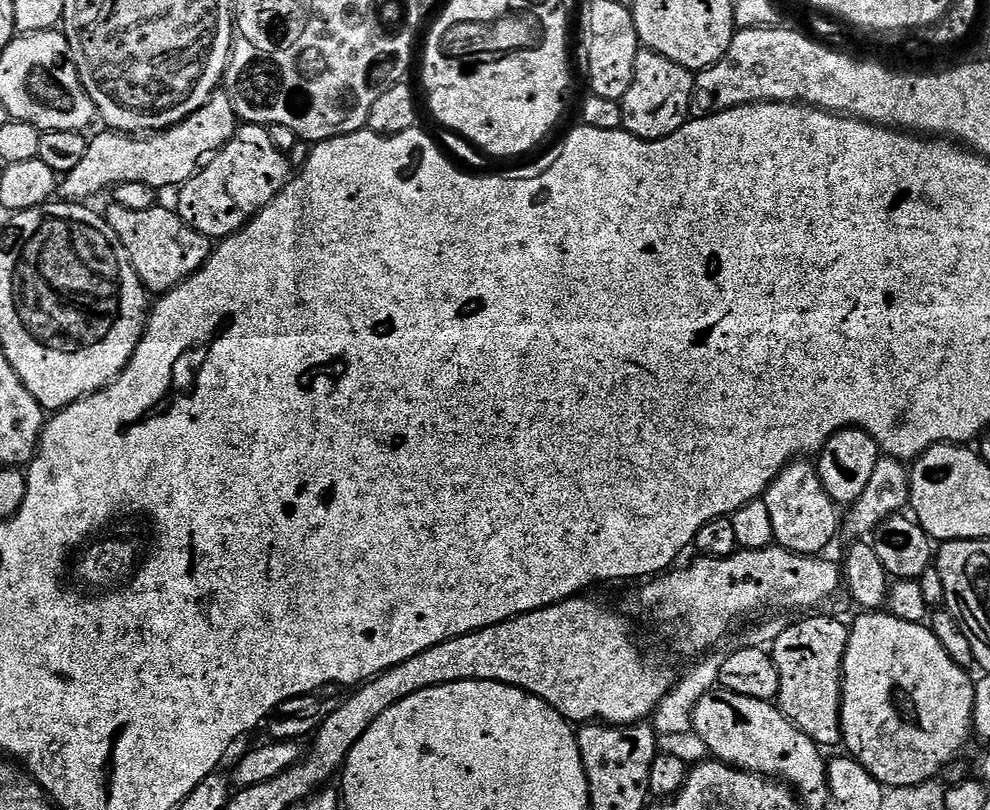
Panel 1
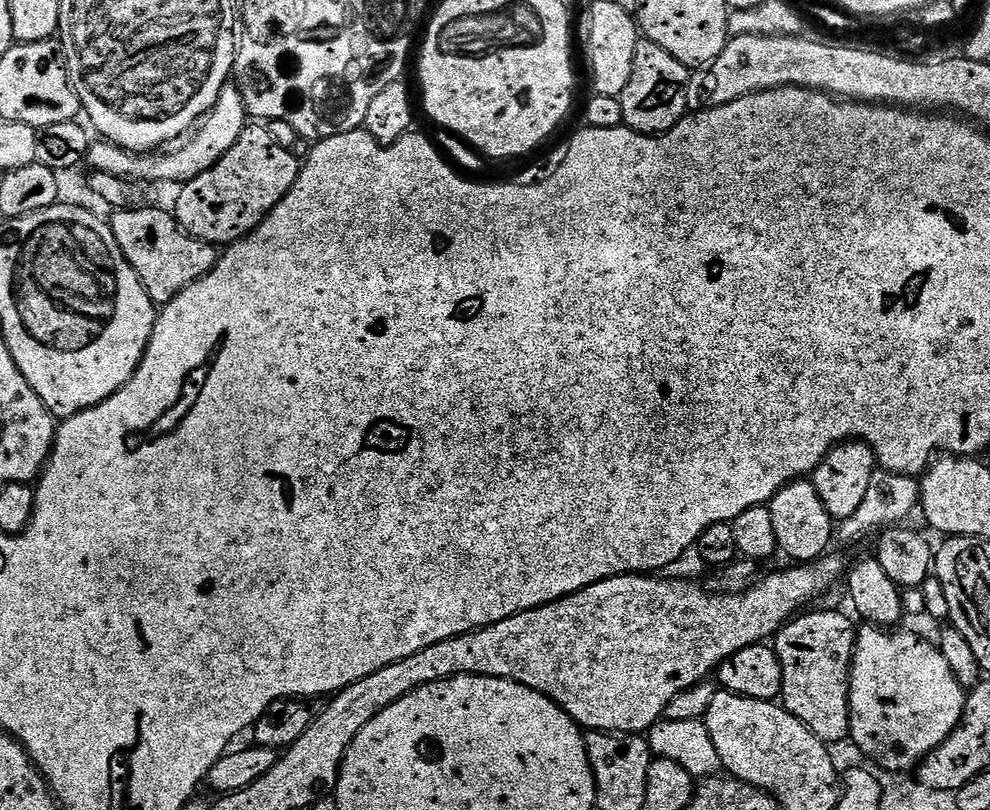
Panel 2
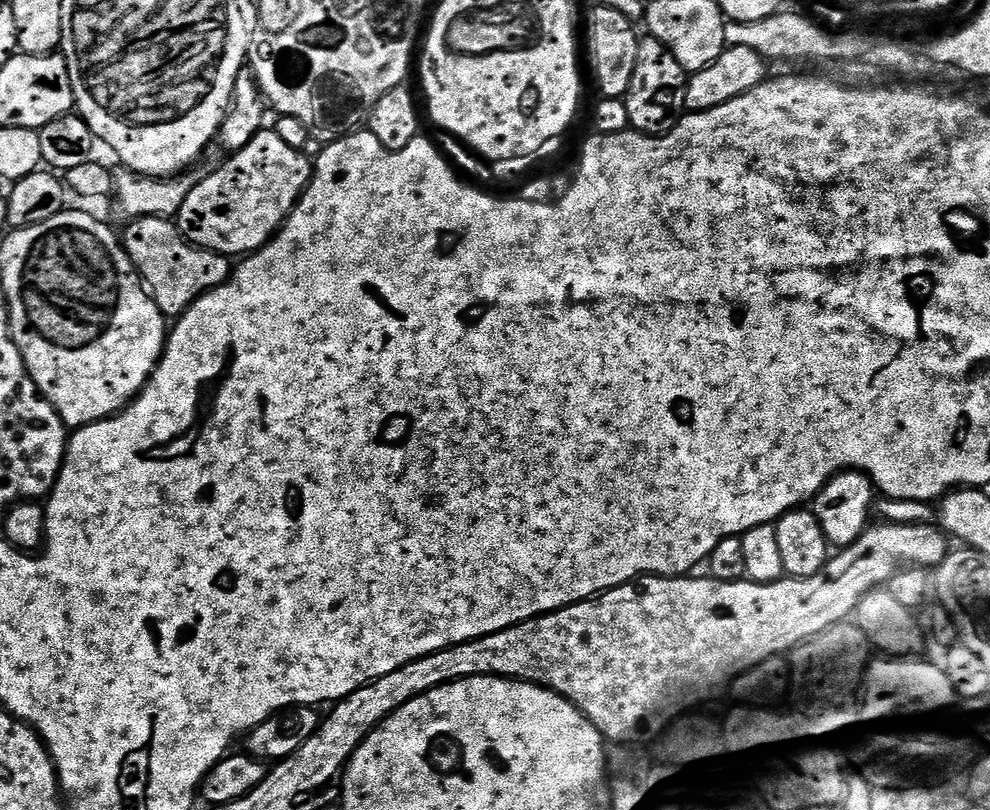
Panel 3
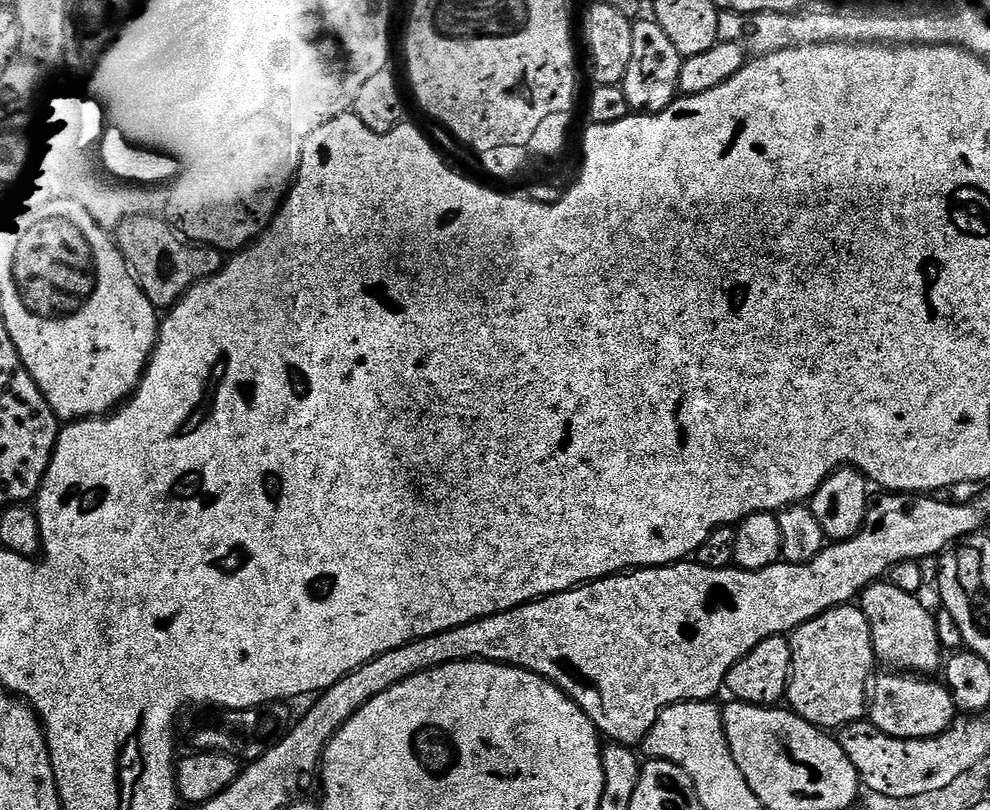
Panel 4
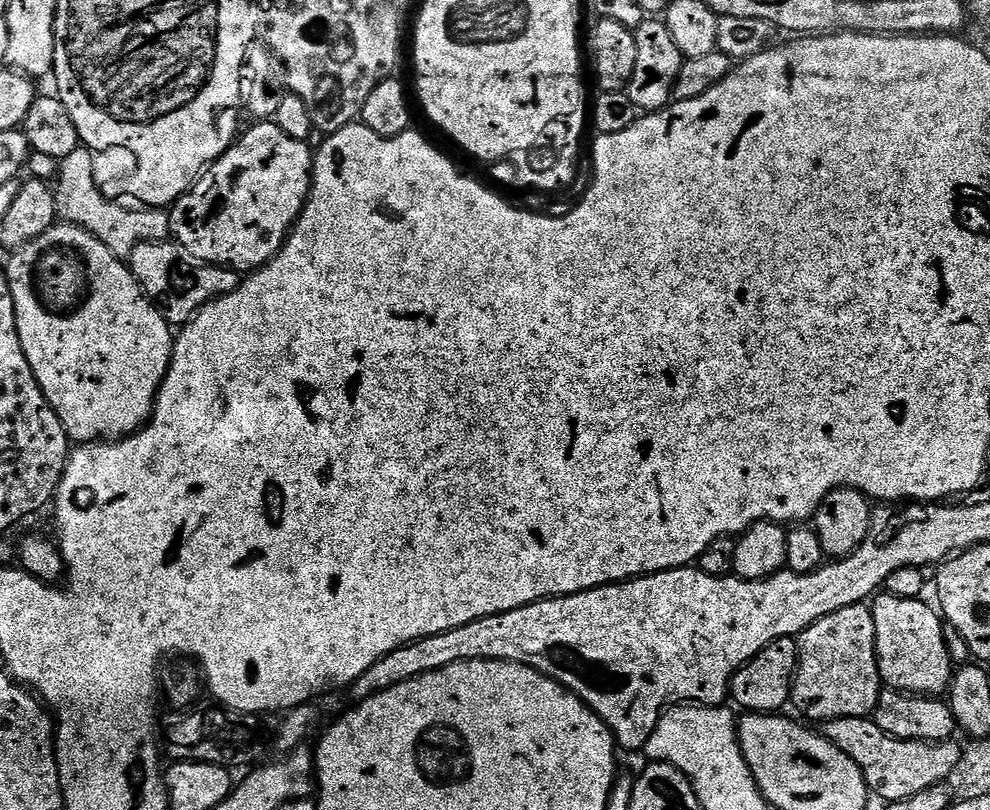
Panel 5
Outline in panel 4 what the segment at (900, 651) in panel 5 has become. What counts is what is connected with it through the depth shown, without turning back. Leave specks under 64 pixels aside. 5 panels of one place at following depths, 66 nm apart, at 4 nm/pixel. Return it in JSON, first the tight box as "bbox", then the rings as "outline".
{"bbox":[858,582,942,674],"outline":[[[891,582],[874,583],[868,588],[864,589],[864,591],[861,592],[858,597],[858,607],[860,607],[866,614],[866,622],[870,622],[870,634],[872,635],[872,645],[874,646],[874,650],[876,651],[876,659],[881,665],[885,664],[885,666],[888,667],[885,669],[895,670],[900,674],[936,674],[941,671],[942,649],[939,644],[938,630],[936,629],[936,618],[931,611],[928,613],[927,610],[924,609],[924,604],[919,600],[920,598],[921,597],[919,595],[907,592],[906,590],[898,590],[898,586],[894,586]]]}

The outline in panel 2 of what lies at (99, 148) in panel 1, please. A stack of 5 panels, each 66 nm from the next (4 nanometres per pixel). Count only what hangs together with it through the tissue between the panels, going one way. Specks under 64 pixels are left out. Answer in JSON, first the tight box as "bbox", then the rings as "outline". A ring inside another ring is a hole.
{"bbox":[87,83,250,185],"outline":[[[235,83],[224,84],[207,116],[196,125],[194,131],[183,143],[176,146],[181,146],[181,148],[173,147],[171,150],[156,150],[151,154],[141,154],[127,152],[117,144],[96,142],[88,150],[87,167],[90,166],[89,169],[93,173],[101,172],[102,174],[116,175],[129,182],[145,180],[148,184],[177,183],[176,185],[179,185],[181,182],[198,178],[198,174],[210,170],[231,150],[234,142],[238,142],[238,138],[244,133],[244,129],[249,123],[250,117],[246,96],[243,96],[239,90],[241,91]],[[172,150],[173,152],[168,152]]]}

